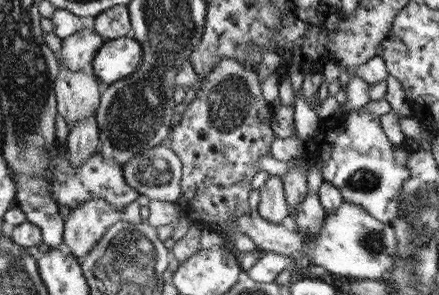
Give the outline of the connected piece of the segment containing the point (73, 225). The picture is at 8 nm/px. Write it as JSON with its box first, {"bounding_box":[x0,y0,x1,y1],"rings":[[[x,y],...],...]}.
{"bounding_box":[65,200,142,261],"rings":[[[92,200],[79,205],[73,210],[70,210],[67,219],[65,220],[65,245],[69,253],[73,254],[79,261],[88,257],[92,250],[96,247],[97,243],[108,230],[117,222],[128,221],[129,223],[140,224],[142,223],[140,216],[140,206],[137,201],[131,205],[127,205],[125,212],[117,212],[113,205],[109,204],[107,200]]]}

